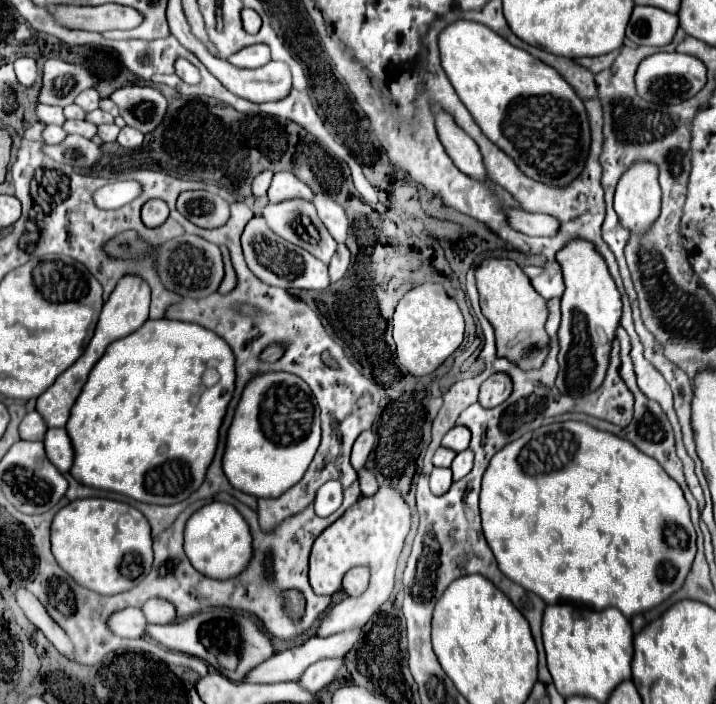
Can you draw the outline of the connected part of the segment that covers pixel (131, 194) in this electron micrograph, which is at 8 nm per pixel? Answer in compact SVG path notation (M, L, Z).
M124 180L124 182L112 182L94 192L94 204L104 210L120 208L122 204L132 202L140 194L140 186L134 180Z

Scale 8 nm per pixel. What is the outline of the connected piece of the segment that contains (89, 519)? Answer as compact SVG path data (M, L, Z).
M84 498L64 506L52 522L52 554L78 584L104 594L120 594L140 584L152 568L150 524L126 502Z

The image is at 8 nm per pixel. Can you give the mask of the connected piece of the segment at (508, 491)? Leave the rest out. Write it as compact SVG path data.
M560 422L542 426L522 438L510 442L500 452L494 454L490 466L482 480L482 494L480 494L480 514L482 514L482 530L484 536L498 560L500 570L514 582L522 584L526 590L534 590L534 594L542 596L548 604L556 604L564 598L570 598L578 604L584 604L594 610L602 610L608 606L618 606L626 618L652 610L654 606L668 600L674 592L678 592L692 568L696 556L696 532L690 522L688 502L680 486L666 474L666 470L650 456L642 454L634 444L624 438L618 438L610 432L596 430L586 422Z

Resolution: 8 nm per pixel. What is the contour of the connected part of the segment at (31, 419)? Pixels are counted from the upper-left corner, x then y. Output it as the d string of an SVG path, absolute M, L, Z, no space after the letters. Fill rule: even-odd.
M28 412L20 426L20 438L22 440L42 440L46 430L48 430L48 426L42 420L42 416L38 412Z

